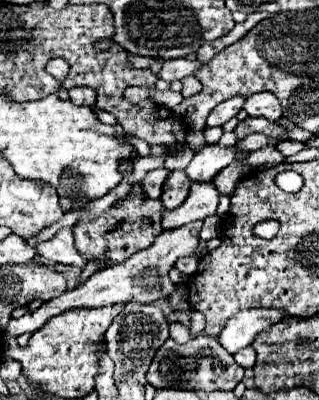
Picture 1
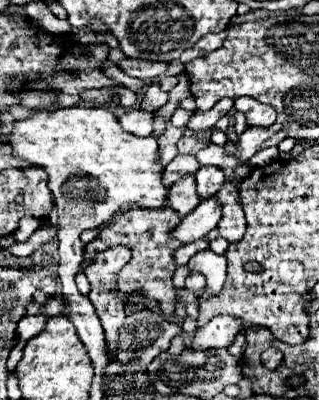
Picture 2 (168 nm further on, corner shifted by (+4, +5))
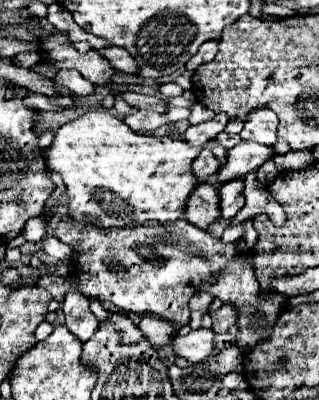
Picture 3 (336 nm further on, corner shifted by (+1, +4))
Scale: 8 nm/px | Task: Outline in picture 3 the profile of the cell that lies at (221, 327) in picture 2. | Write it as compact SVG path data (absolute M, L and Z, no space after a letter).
M197 329L185 337L175 337L171 341L171 349L175 357L183 357L189 363L201 363L213 351L213 337L211 329Z

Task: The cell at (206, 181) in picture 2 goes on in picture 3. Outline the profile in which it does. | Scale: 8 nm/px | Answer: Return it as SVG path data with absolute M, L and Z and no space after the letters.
M241 141L237 147L229 149L229 157L227 163L217 171L219 179L231 181L237 177L247 175L249 171L259 169L265 161L275 157L275 149L261 145L261 143L251 143L251 141Z

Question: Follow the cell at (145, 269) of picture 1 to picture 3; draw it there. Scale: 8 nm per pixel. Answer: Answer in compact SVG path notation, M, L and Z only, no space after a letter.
M237 177L237 179L231 179L231 183L223 183L221 189L219 189L219 195L221 195L221 217L223 219L231 219L239 213L239 209L243 207L245 203L245 197L243 197L243 177Z

